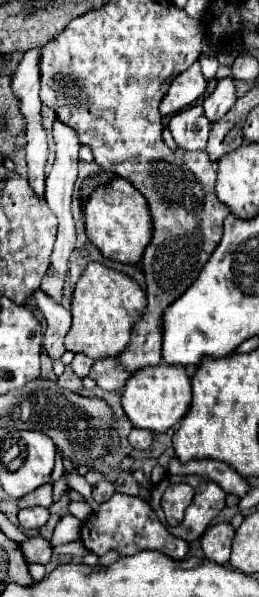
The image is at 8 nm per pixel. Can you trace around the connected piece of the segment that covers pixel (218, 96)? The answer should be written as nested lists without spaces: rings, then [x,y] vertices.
[[[219,79],[215,91],[211,95],[207,95],[201,105],[203,105],[207,119],[211,123],[215,123],[229,111],[229,107],[235,103],[235,99],[237,99],[235,81],[233,79]]]

